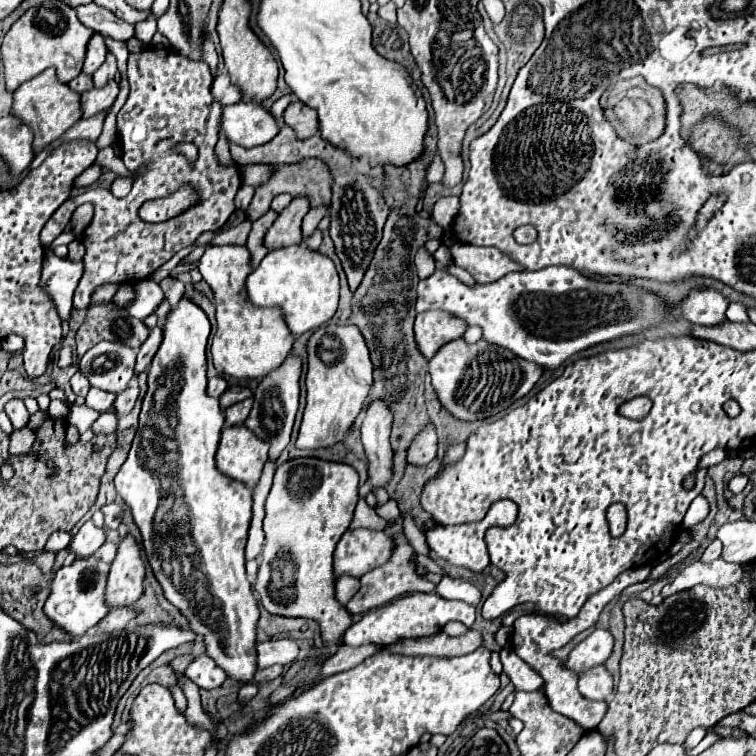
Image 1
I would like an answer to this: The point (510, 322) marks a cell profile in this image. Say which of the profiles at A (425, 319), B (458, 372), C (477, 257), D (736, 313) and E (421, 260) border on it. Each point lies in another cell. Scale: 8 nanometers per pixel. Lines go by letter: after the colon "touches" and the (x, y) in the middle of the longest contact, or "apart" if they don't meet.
A: touches (446, 312)
B: touches (514, 353)
C: touches (501, 277)
D: touches (725, 311)
E: touches (428, 276)

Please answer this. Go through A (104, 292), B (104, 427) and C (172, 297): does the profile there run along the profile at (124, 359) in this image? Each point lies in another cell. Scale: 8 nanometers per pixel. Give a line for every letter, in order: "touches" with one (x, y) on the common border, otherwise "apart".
A: apart
B: apart
C: apart

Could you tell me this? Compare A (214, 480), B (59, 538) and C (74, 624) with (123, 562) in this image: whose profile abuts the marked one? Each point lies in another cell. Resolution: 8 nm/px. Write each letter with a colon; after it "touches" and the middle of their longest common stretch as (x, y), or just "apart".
A: touches (142, 553)
B: apart
C: touches (105, 588)

